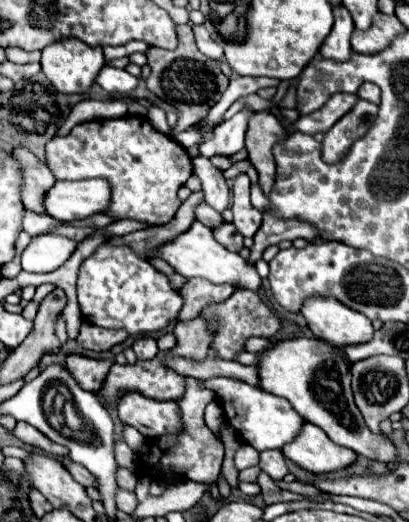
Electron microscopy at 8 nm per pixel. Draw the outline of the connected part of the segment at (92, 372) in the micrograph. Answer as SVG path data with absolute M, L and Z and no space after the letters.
M69 354L65 364L67 364L69 372L75 376L75 380L79 382L81 388L95 392L97 388L101 388L101 382L105 380L113 362L111 360L87 358L87 356L81 356L81 354Z

